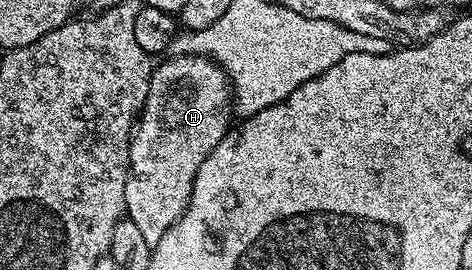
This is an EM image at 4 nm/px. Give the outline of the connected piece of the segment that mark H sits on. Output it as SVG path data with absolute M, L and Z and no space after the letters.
M183 52L179 58L167 57L167 62L159 61L154 67L154 75L152 76L152 84L150 85L150 95L146 101L146 109L142 111L136 133L132 139L133 145L136 147L136 182L138 178L138 202L142 205L142 214L158 229L158 232L165 232L170 227L177 224L190 207L191 198L195 189L195 182L198 174L201 172L201 166L205 164L205 160L217 148L217 145L224 141L227 137L226 129L230 126L230 101L236 97L235 91L232 89L232 79L229 73L214 59L206 57L205 54L192 54Z

